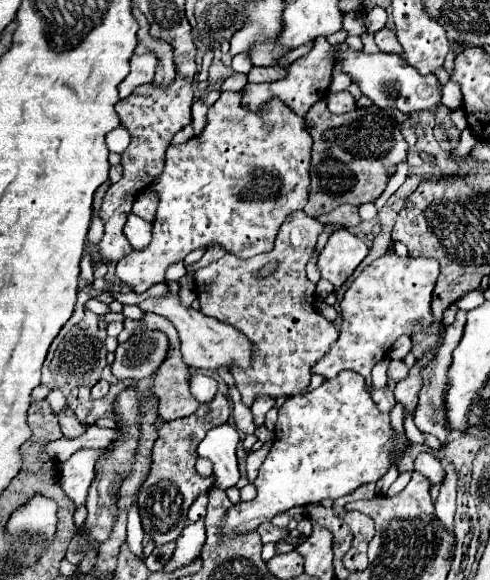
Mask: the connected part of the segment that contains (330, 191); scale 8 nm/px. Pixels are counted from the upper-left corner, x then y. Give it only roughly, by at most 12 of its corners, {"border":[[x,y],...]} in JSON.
{"border":[[378,106],[304,116],[312,218],[380,198],[406,162]]}

